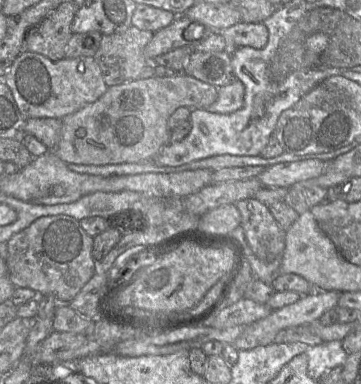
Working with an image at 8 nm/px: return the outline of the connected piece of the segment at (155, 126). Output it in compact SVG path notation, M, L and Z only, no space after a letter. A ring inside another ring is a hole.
M184 73L171 77L139 78L109 86L97 101L62 118L62 135L52 151L68 164L148 162L169 143L167 122L177 108L206 109L217 98L217 87Z

